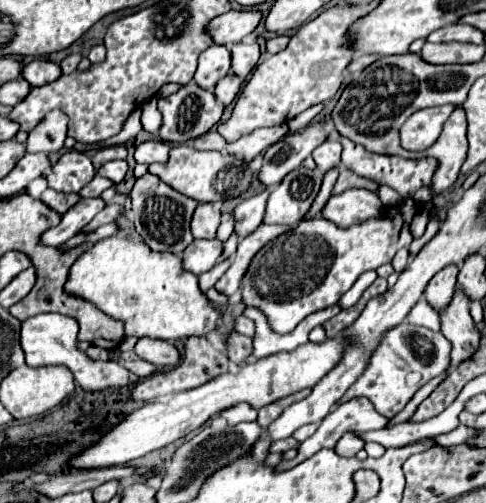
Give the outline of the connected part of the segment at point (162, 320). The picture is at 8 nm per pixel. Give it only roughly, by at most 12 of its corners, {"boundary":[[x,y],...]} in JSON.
{"boundary":[[107,237],[65,293],[125,335],[207,335],[219,311],[181,257]]}

